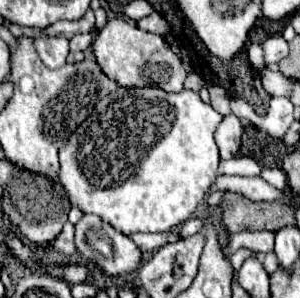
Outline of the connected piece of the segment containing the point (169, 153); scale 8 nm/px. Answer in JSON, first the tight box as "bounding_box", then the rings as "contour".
{"bounding_box":[59,87,221,235],"contour":[[[117,87],[115,91],[111,91],[107,97],[103,97],[97,107],[93,109],[93,115],[89,115],[89,119],[85,119],[85,123],[81,123],[81,127],[77,127],[77,131],[73,131],[73,135],[69,135],[69,139],[65,141],[65,147],[61,147],[59,151],[59,181],[61,185],[67,189],[69,201],[81,209],[81,213],[93,213],[99,215],[101,219],[105,219],[109,225],[113,225],[119,233],[123,235],[133,235],[133,233],[167,233],[173,229],[179,229],[191,215],[193,211],[199,207],[199,203],[207,197],[211,183],[215,181],[215,173],[219,167],[219,149],[215,145],[213,133],[217,129],[217,125],[221,123],[221,115],[211,107],[205,105],[199,95],[195,91],[183,89],[181,93],[167,93],[159,87]]]}

